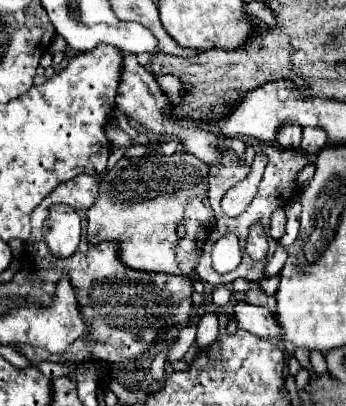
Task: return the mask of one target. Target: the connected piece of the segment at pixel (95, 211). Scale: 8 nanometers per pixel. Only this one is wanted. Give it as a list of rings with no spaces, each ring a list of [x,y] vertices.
[[[175,152],[171,156],[165,154],[149,154],[143,158],[121,158],[111,172],[101,178],[101,190],[95,204],[87,212],[87,238],[91,244],[101,240],[119,242],[119,252],[123,264],[135,270],[147,272],[167,272],[167,274],[185,274],[181,264],[177,262],[175,248],[181,240],[179,226],[185,222],[185,206],[191,198],[207,198],[209,194],[209,166],[199,158],[187,152]]]

